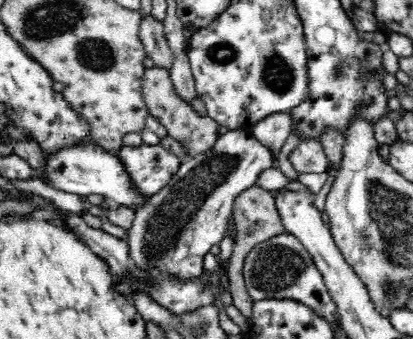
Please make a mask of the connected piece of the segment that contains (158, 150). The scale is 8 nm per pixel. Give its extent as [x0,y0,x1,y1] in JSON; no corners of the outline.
[116,144,184,197]

